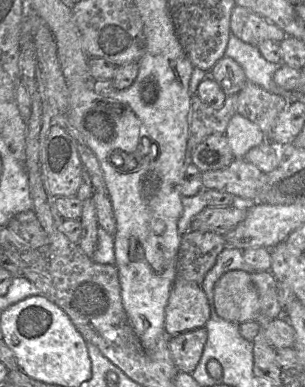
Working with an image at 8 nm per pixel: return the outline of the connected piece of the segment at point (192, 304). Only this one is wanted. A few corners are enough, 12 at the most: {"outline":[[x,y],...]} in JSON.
{"outline":[[176,279],[165,308],[167,336],[205,327],[200,285]]}

